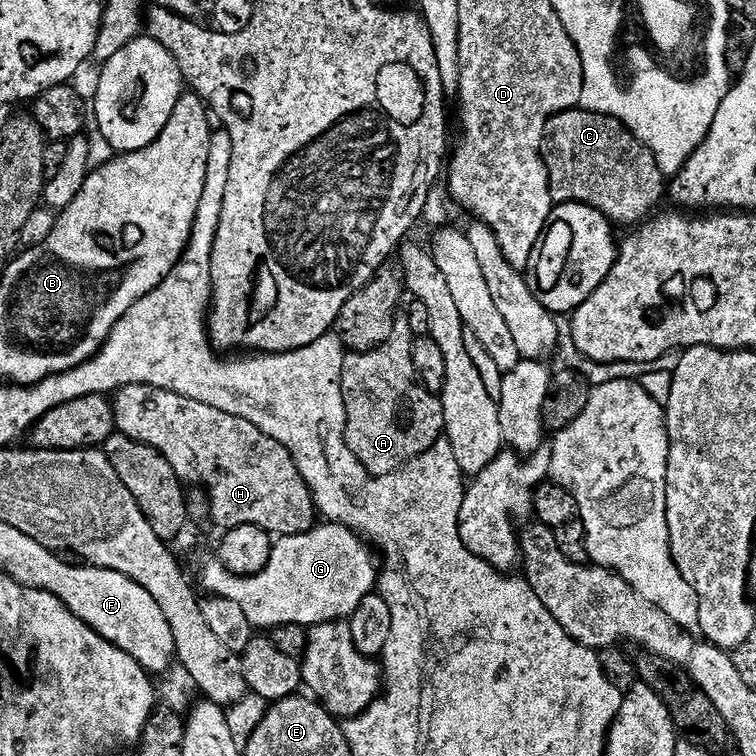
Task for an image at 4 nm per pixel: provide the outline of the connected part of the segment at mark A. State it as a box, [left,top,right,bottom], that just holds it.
[340,350,446,476]

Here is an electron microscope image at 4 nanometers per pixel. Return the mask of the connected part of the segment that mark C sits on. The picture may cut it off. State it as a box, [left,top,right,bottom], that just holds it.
[542,107,666,226]

